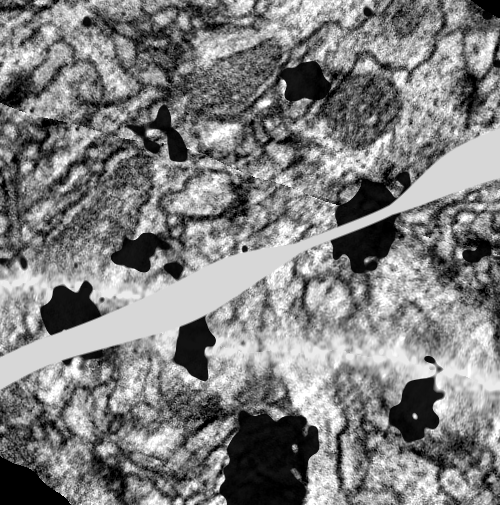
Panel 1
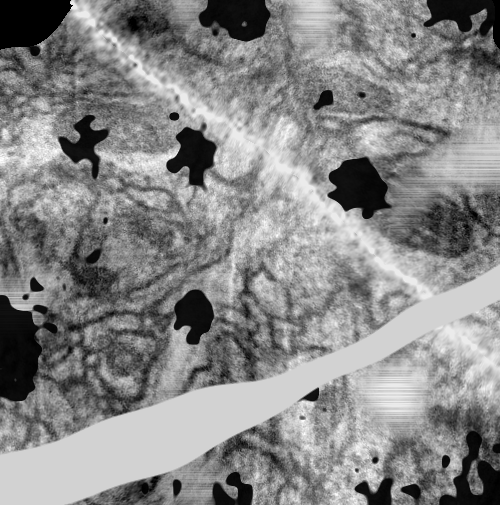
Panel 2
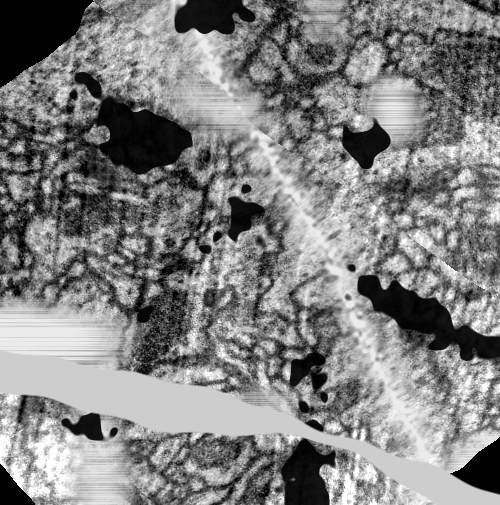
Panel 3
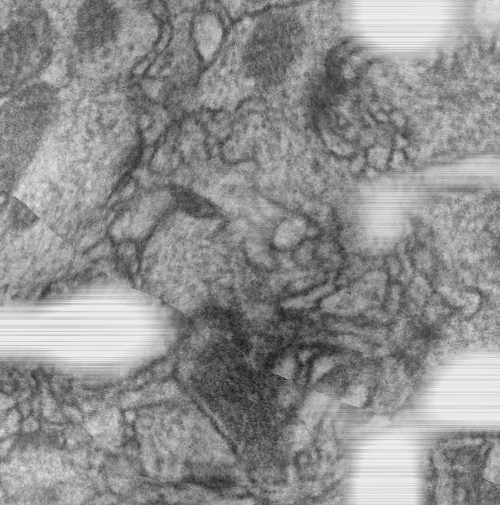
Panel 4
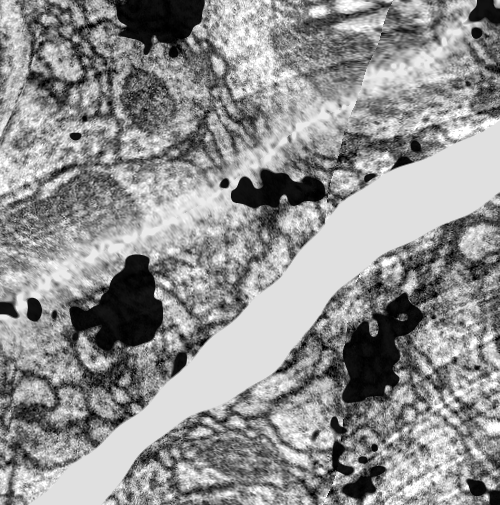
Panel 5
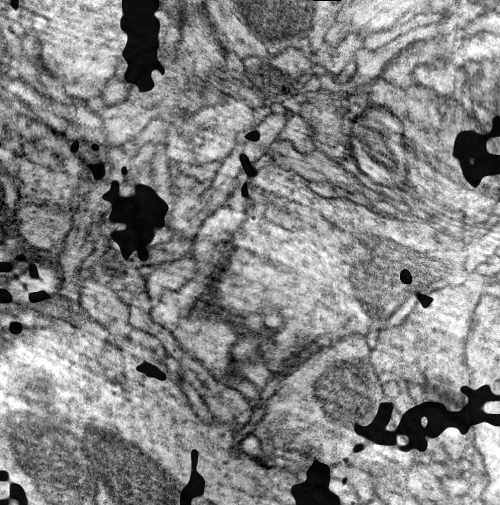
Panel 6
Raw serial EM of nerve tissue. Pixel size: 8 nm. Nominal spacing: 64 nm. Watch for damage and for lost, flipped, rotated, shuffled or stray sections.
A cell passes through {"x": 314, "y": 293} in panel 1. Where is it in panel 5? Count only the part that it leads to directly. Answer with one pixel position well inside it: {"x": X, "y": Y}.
{"x": 260, "y": 277}

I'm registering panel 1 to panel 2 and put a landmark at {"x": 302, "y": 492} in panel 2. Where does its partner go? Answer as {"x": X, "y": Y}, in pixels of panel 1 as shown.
{"x": 462, "y": 465}

